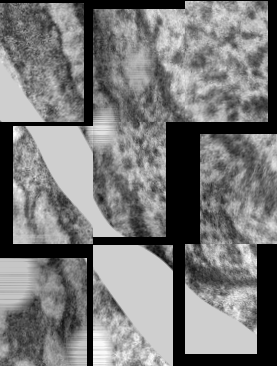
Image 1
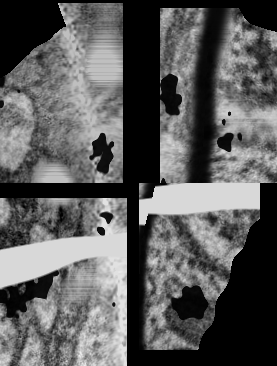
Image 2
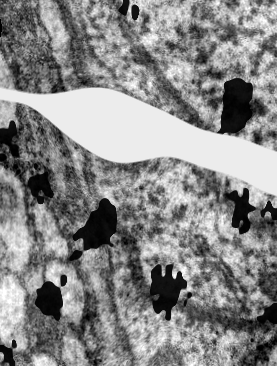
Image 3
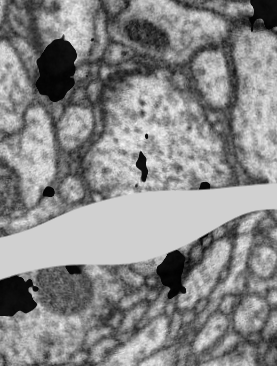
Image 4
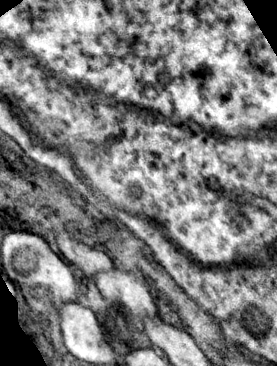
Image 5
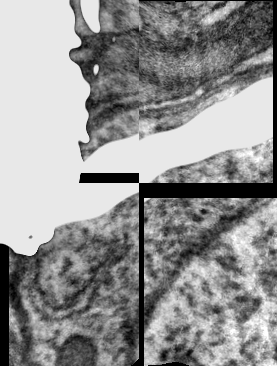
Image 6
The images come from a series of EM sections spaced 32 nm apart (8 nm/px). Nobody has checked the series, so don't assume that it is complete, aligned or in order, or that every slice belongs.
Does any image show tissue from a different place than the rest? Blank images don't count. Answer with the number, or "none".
4

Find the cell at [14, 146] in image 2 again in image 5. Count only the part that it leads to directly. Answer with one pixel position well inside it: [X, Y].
[45, 280]

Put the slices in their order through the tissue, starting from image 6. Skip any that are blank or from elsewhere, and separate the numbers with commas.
6, 2, 5, 3, 1

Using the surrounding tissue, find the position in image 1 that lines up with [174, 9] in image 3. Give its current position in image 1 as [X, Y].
[183, 15]

